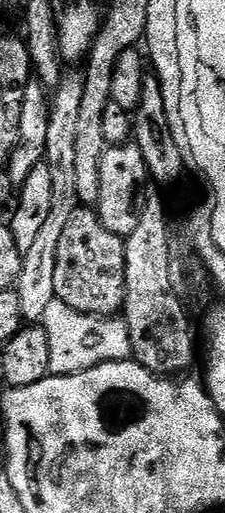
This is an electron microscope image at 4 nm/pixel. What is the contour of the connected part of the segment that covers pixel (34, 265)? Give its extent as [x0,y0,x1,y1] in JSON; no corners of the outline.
[17,77,83,323]

